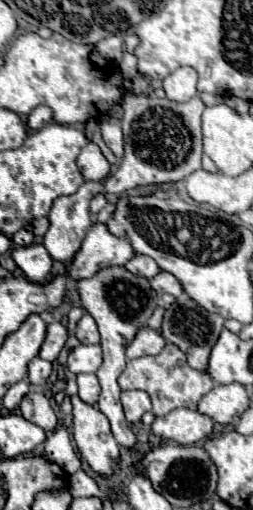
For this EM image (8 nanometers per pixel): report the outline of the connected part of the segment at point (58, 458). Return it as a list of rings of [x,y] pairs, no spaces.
[[[65,417],[63,425],[47,437],[45,457],[59,463],[69,475],[73,475],[75,471],[81,469],[81,459],[73,451],[73,445],[71,445],[71,439],[69,439],[69,433],[67,433],[69,427],[71,427],[71,417]]]

